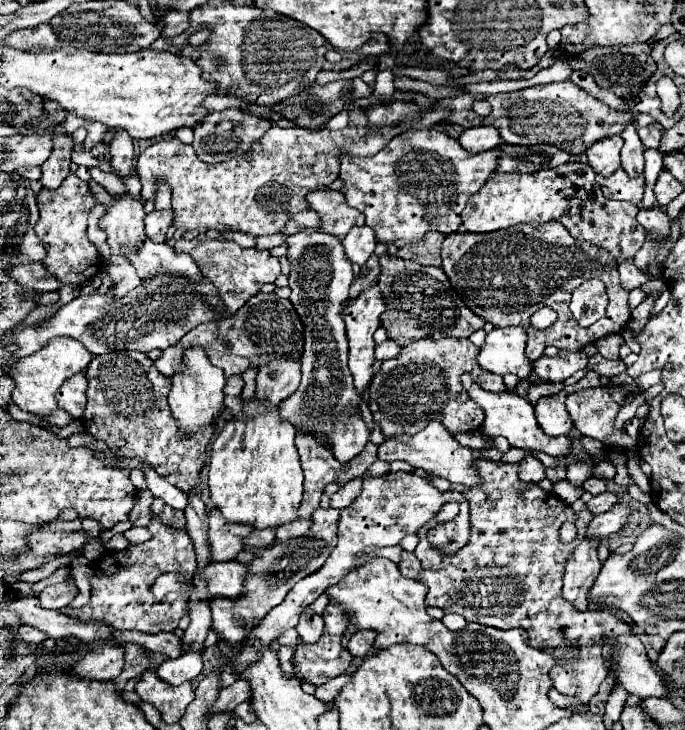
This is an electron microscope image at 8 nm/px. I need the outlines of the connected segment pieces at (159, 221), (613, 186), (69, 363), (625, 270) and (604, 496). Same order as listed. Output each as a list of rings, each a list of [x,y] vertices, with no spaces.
[[[160,210],[160,212],[146,214],[146,218],[144,218],[146,236],[152,242],[164,242],[166,240],[166,230],[170,228],[172,220],[174,220],[174,212],[172,210]]]
[[[622,168],[608,178],[596,176],[596,182],[600,184],[604,196],[612,200],[628,200],[632,204],[638,204],[644,194],[644,176],[630,178]]]
[[[52,338],[52,342],[48,342],[48,346],[44,346],[36,354],[30,354],[28,358],[20,358],[20,362],[16,362],[16,370],[12,370],[12,374],[10,374],[10,378],[14,380],[14,390],[12,390],[14,404],[36,416],[50,414],[52,410],[58,408],[56,390],[70,376],[84,372],[90,360],[92,360],[92,354],[86,350],[86,346],[82,342],[76,342],[72,338]]]
[[[632,260],[620,262],[618,272],[620,272],[620,284],[622,284],[628,292],[634,290],[634,288],[638,288],[638,286],[642,286],[644,282],[650,280],[650,276],[648,276],[648,274],[642,274],[642,272],[634,266]]]
[[[602,492],[602,494],[594,496],[588,502],[588,510],[592,514],[602,514],[602,512],[608,512],[616,502],[618,502],[618,494],[616,492]]]

